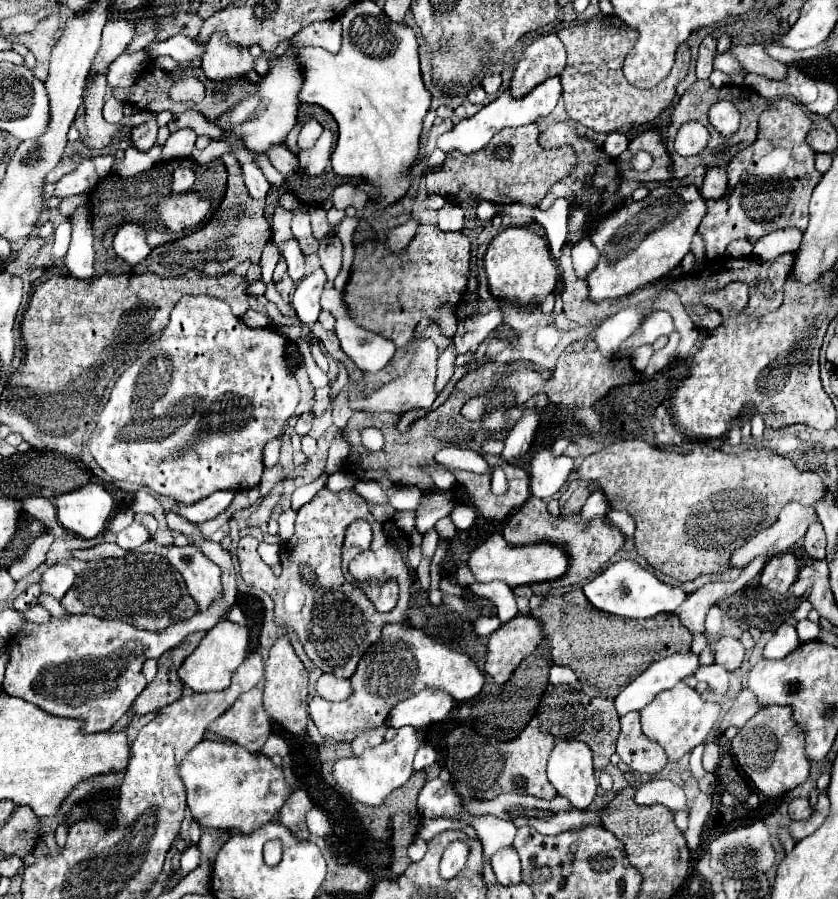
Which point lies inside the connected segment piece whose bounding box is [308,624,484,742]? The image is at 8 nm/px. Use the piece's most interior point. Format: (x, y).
(405, 660)

